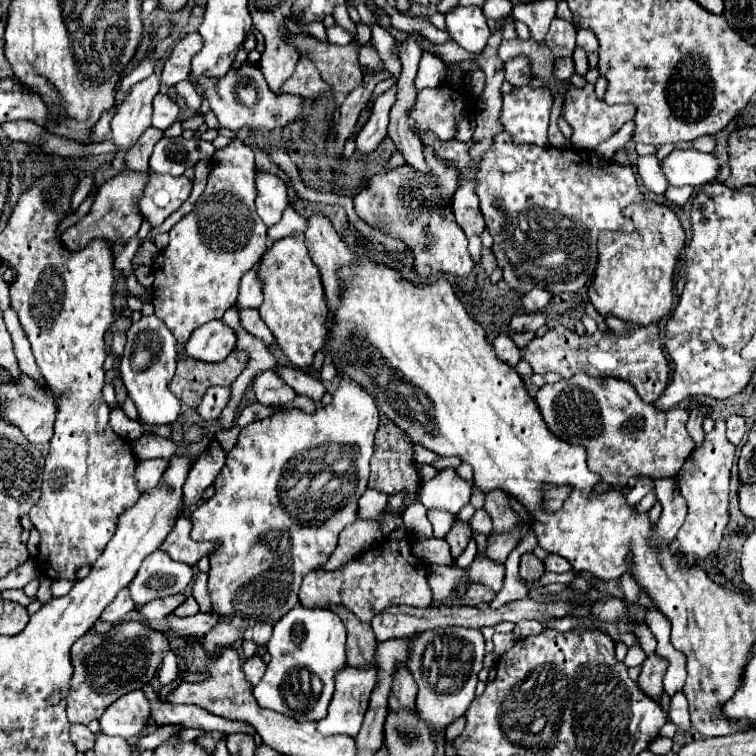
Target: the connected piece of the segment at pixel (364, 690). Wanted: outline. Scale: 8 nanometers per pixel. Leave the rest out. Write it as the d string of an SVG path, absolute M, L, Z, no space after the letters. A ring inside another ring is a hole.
M345 665L343 671L335 673L335 693L329 705L329 713L323 721L317 723L319 733L323 735L351 735L355 737L361 729L363 723L363 715L367 711L367 703L369 703L369 695L373 693L375 685L377 685L377 667L375 669L355 669L351 665Z

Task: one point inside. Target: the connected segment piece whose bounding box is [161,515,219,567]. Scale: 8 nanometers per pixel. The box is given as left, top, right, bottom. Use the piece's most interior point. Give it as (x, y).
(179, 545)

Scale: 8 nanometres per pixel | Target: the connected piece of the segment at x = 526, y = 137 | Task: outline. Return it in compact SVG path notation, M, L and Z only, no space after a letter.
M513 87L503 99L501 123L515 143L533 143L547 147L547 127L553 95L545 87Z

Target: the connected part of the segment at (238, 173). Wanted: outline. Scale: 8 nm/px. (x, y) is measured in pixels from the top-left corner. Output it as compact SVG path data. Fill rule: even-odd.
M237 139L215 151L205 191L193 211L169 231L169 245L153 263L155 315L181 345L187 343L197 327L221 319L237 303L239 279L267 251L267 227L255 211L253 161L253 151Z

